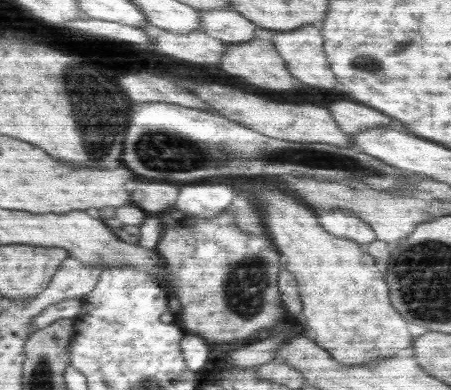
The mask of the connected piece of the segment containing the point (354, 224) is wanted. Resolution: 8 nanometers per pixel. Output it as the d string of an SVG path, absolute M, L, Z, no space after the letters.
M344 209L324 211L319 215L319 225L331 235L353 239L357 243L369 244L378 239L371 226Z

